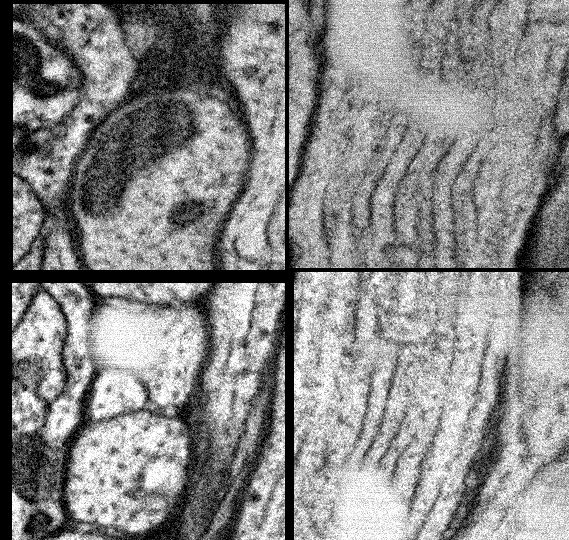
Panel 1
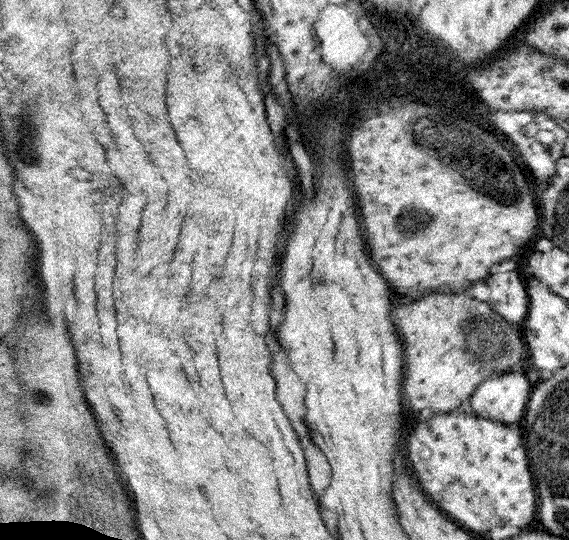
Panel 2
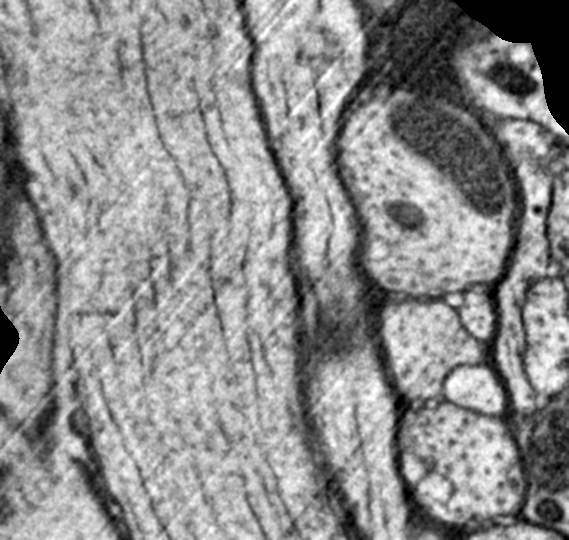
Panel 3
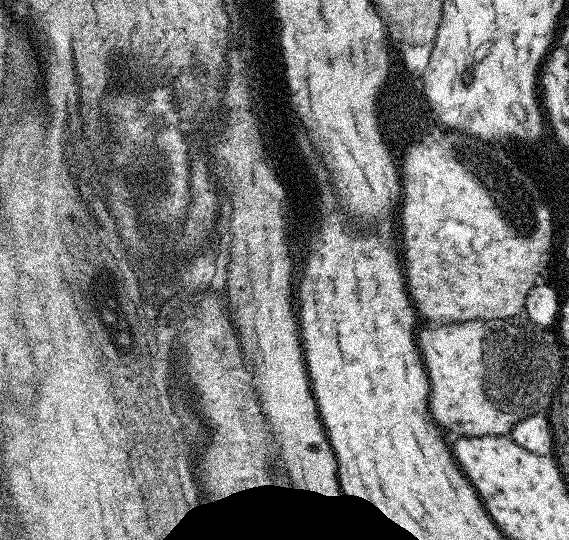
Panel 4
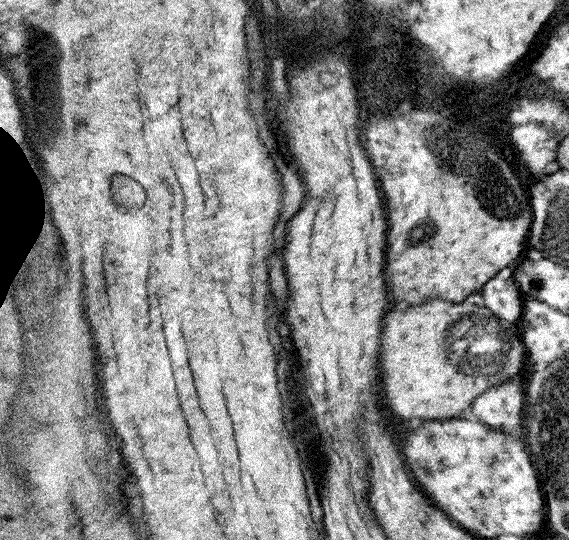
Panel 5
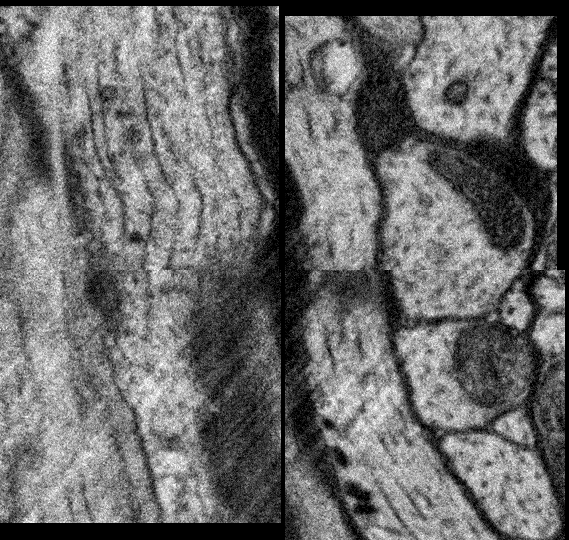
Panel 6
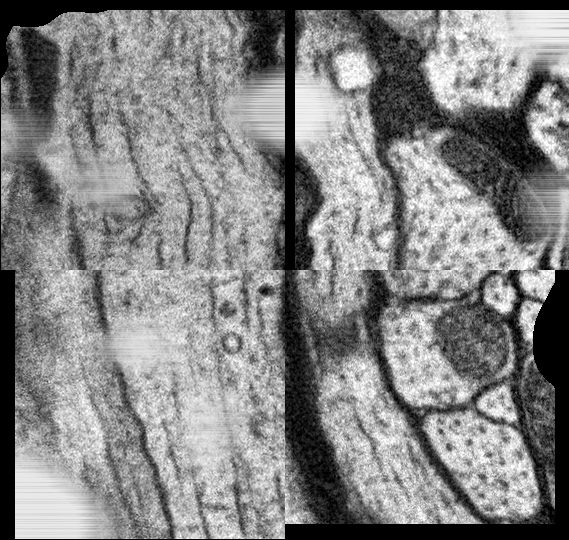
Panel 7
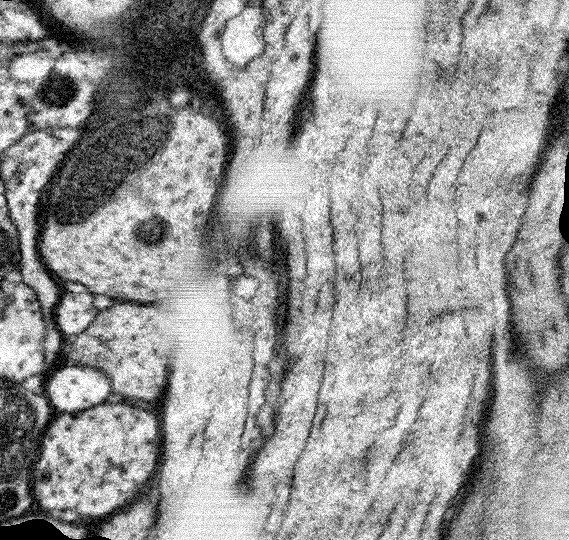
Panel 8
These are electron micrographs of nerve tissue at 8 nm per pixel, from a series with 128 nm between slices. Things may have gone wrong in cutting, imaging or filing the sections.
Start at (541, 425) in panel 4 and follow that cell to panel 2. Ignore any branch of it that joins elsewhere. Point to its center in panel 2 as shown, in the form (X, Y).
(507, 396)

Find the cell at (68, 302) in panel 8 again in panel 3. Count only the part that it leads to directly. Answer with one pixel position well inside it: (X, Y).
(480, 314)

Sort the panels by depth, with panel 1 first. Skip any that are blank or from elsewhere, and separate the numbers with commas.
1, 3, 8, 2, 5, 7, 6, 4

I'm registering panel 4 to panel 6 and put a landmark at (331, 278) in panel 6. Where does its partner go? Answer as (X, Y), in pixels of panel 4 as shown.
(339, 275)

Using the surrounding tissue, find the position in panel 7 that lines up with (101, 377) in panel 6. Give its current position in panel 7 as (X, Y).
(120, 392)

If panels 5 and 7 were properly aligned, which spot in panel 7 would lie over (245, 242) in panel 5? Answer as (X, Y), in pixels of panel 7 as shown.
(255, 248)

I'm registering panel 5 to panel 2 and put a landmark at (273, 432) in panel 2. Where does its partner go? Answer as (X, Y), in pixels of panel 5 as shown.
(271, 425)

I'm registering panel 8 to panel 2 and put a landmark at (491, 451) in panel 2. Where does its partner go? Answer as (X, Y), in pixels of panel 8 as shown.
(71, 442)

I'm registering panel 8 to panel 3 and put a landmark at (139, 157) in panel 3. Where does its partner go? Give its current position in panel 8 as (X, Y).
(427, 151)

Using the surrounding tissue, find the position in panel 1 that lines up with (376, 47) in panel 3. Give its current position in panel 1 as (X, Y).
(205, 50)

